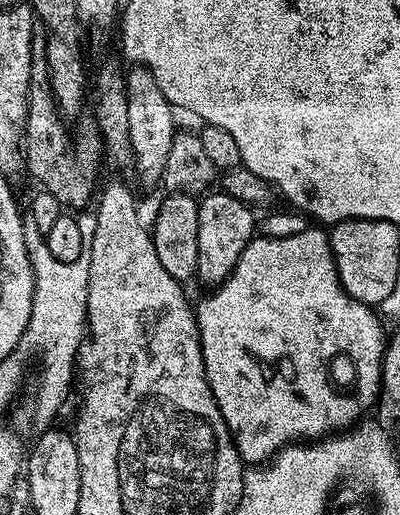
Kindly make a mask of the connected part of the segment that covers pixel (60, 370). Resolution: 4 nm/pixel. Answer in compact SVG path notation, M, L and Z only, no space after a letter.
M24 217L25 248L31 255L35 273L33 308L27 331L23 333L22 349L43 350L43 384L49 390L63 390L73 380L73 363L87 328L87 289L89 288L89 257L66 262L56 260L49 252L47 235L37 230L36 221Z

